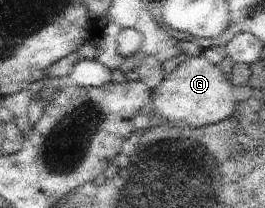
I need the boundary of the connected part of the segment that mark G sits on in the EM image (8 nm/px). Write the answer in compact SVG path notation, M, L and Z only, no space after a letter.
M203 54L185 57L183 62L164 81L156 91L152 91L155 113L159 113L164 121L185 121L188 126L198 128L230 119L236 111L238 101L234 96L234 87L230 77L224 74L218 65L210 62Z

